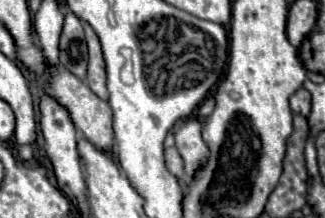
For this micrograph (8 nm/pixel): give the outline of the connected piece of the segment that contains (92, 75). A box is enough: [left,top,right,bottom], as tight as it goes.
[85,24,109,100]

